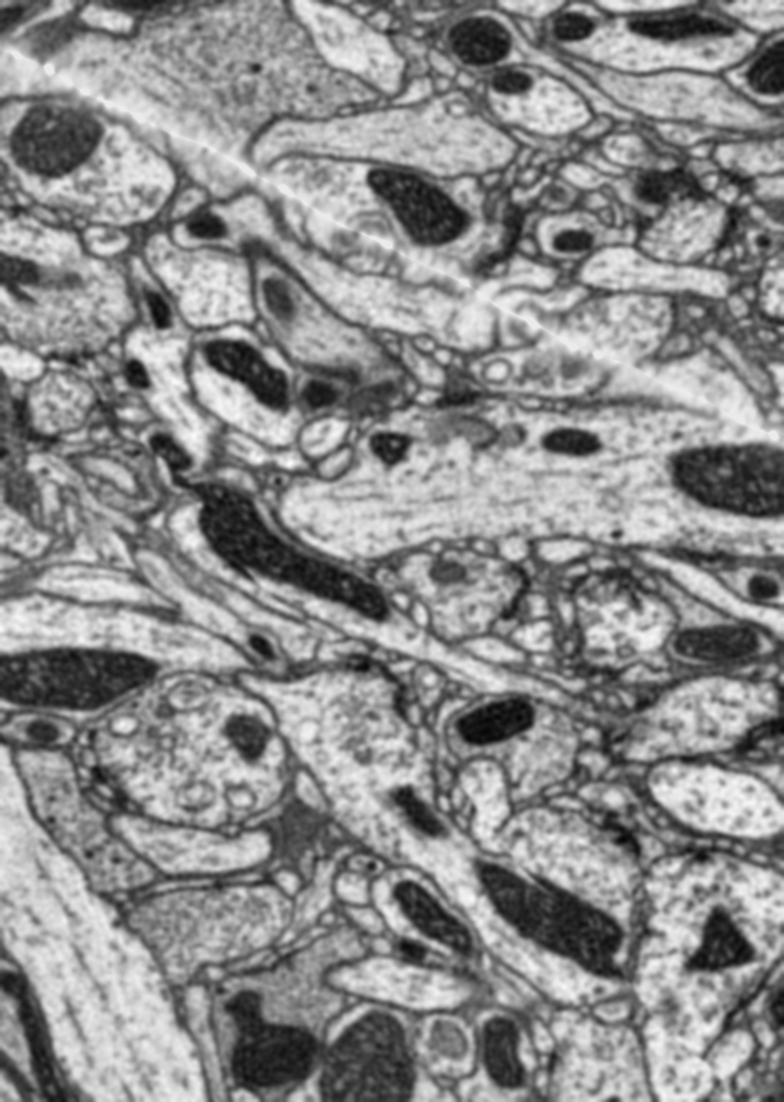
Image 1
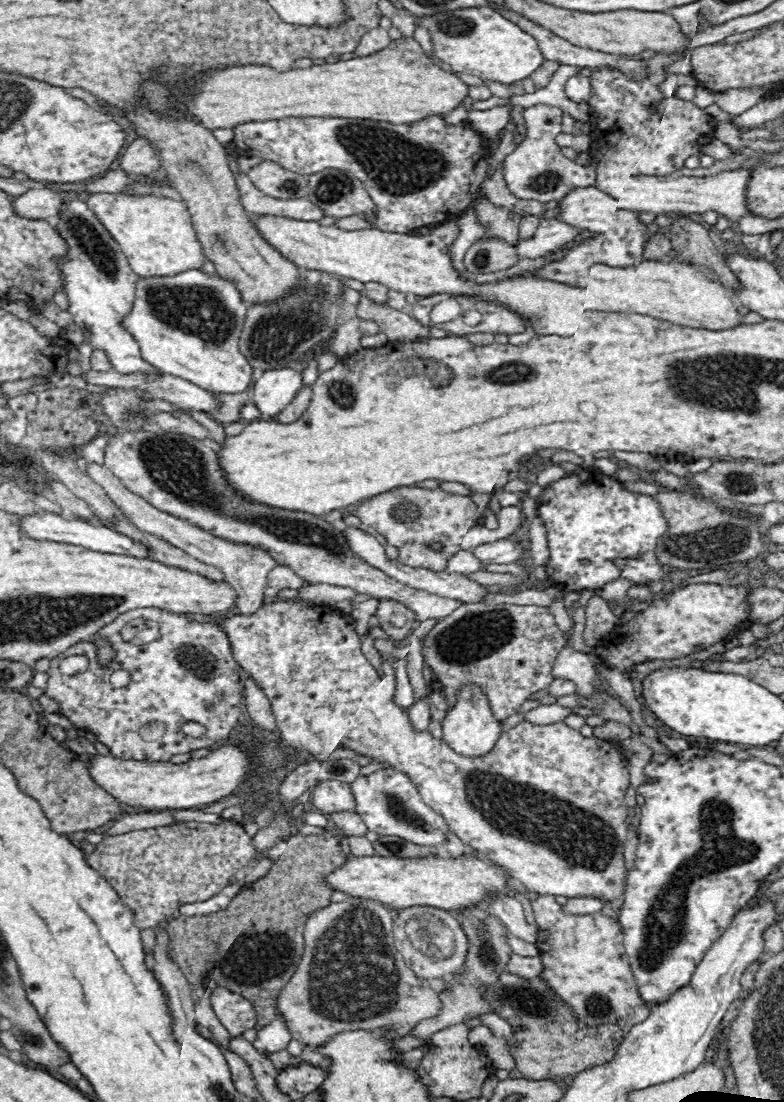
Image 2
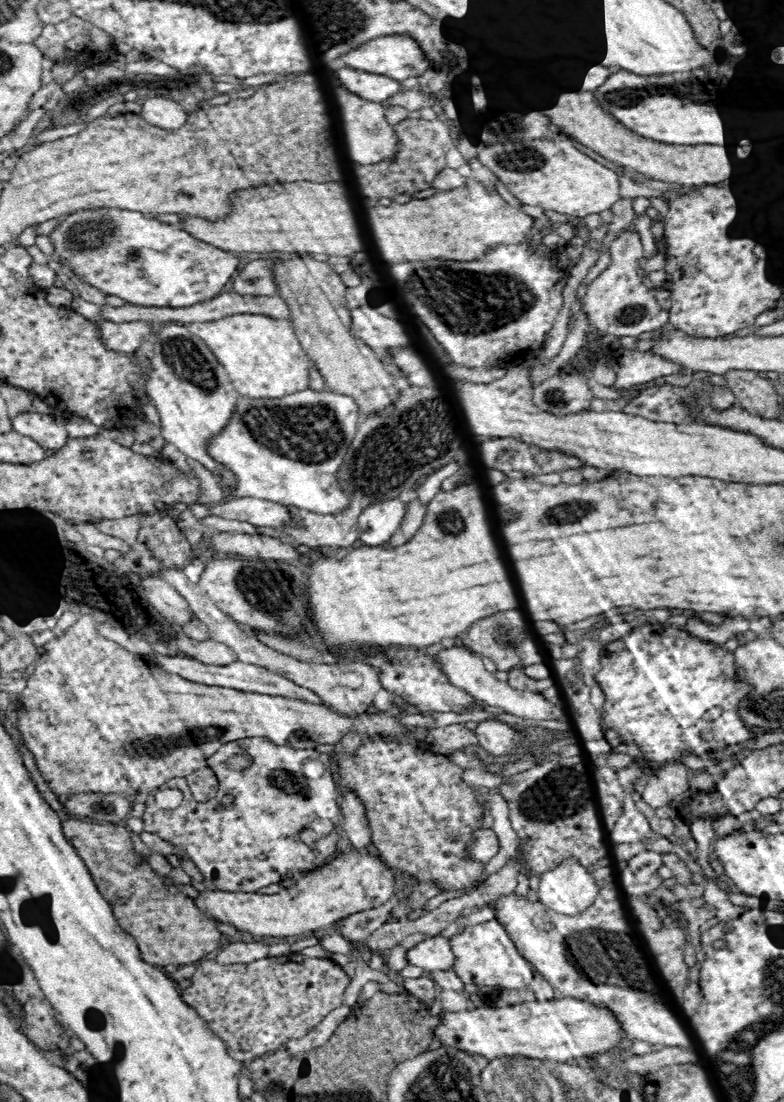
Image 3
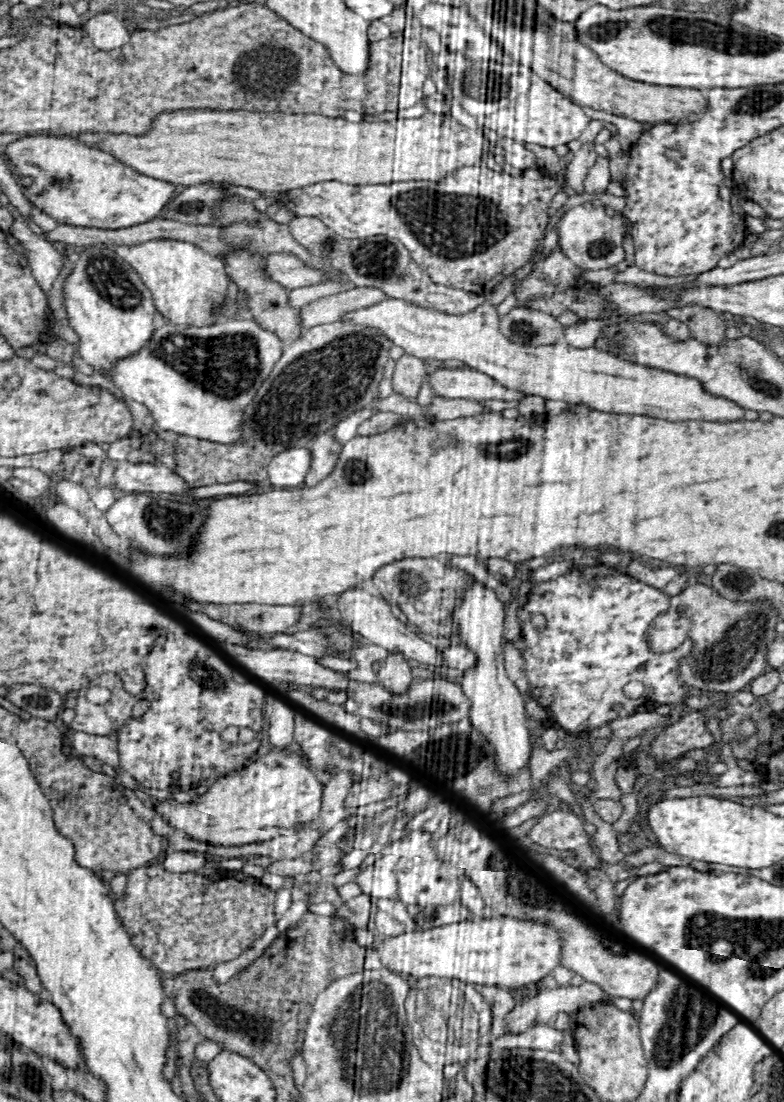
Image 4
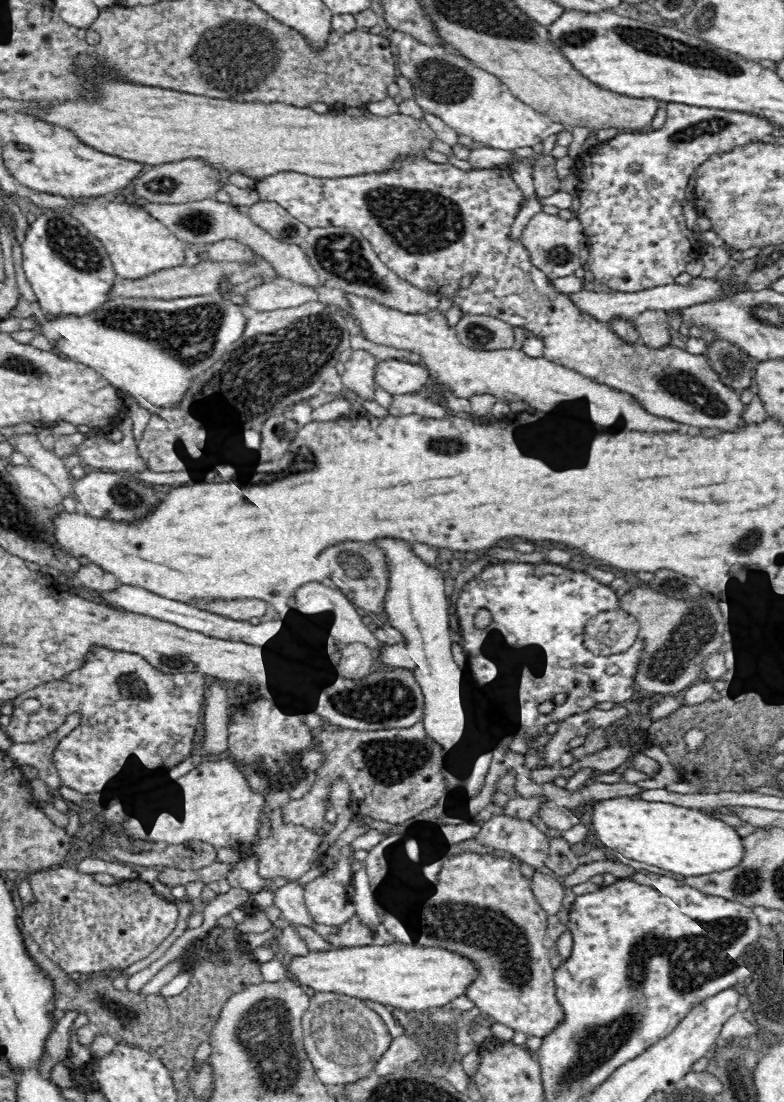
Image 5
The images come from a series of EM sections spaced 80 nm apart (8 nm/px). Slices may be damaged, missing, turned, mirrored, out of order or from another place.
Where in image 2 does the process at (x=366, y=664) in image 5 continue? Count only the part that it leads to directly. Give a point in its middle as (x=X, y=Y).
(x=398, y=621)

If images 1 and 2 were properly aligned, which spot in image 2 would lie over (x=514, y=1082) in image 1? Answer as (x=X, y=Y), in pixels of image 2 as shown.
(x=498, y=976)

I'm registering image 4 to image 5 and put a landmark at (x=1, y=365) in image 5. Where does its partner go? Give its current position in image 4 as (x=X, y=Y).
(x=22, y=392)

